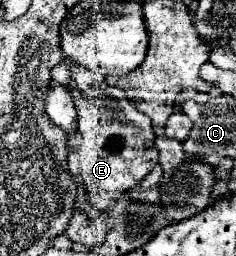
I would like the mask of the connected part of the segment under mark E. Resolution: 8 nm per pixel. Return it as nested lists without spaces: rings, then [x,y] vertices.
[[[80,91],[74,95],[76,107],[78,107],[78,133],[82,135],[84,143],[80,149],[80,183],[86,187],[92,205],[98,211],[110,211],[116,199],[120,199],[122,193],[132,191],[158,163],[158,149],[154,145],[156,131],[152,129],[148,117],[134,109],[134,105],[128,99],[108,99],[108,97],[96,97],[88,95],[84,97]]]

